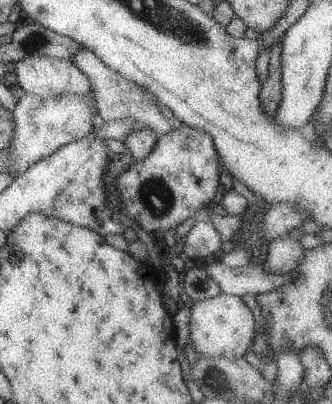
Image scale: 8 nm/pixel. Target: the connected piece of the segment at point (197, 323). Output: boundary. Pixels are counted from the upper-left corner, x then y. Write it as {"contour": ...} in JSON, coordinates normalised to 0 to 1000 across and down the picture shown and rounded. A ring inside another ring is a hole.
{"contour":[[[669,723],[657,733],[581,750],[572,765],[566,849],[608,884],[732,884],[771,829],[771,787],[753,765],[732,738]]]}

